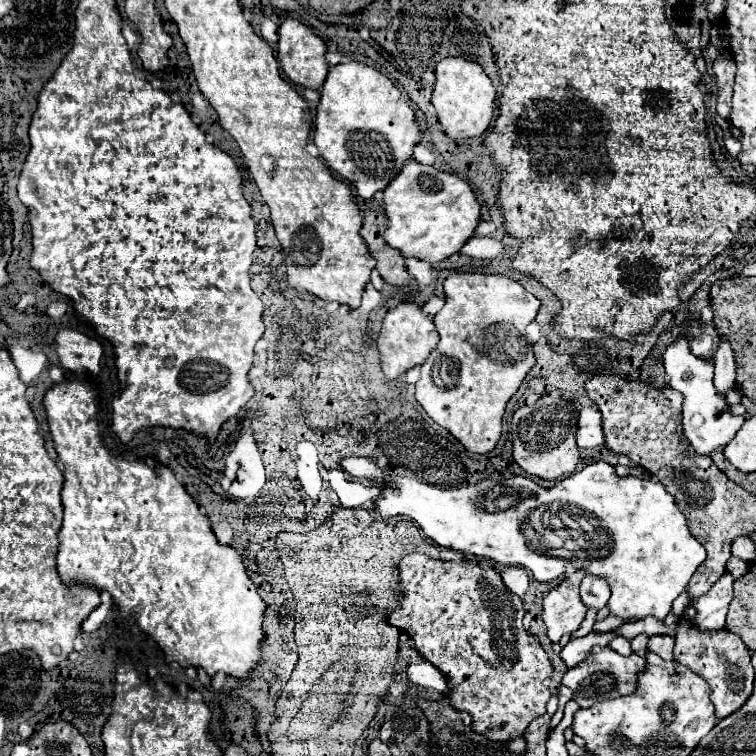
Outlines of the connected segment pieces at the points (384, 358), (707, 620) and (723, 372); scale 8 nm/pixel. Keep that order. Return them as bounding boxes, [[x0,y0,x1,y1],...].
[[377,302,439,378],[691,572,735,630],[713,338,736,395]]

